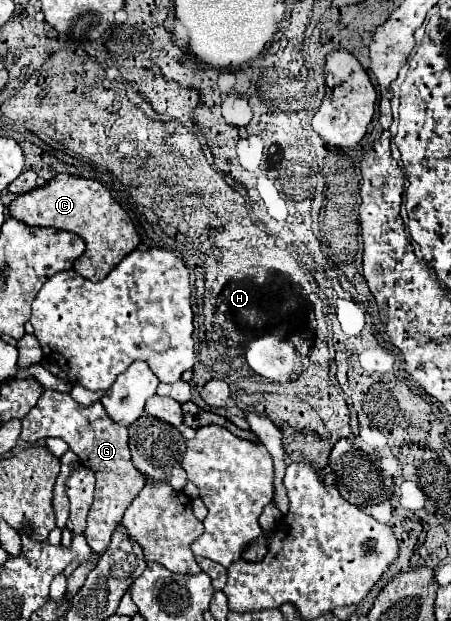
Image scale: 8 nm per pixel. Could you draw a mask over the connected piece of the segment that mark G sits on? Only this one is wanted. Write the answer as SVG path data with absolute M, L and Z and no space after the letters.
M45 390L37 406L23 418L21 438L33 444L49 436L63 438L69 444L69 448L79 456L81 464L93 470L97 478L95 500L87 516L85 538L95 552L105 552L105 548L109 546L111 532L121 522L125 508L145 486L145 476L139 474L131 462L131 452L127 448L127 428L113 422L101 402L95 402L91 406L81 406L71 398L71 394Z

